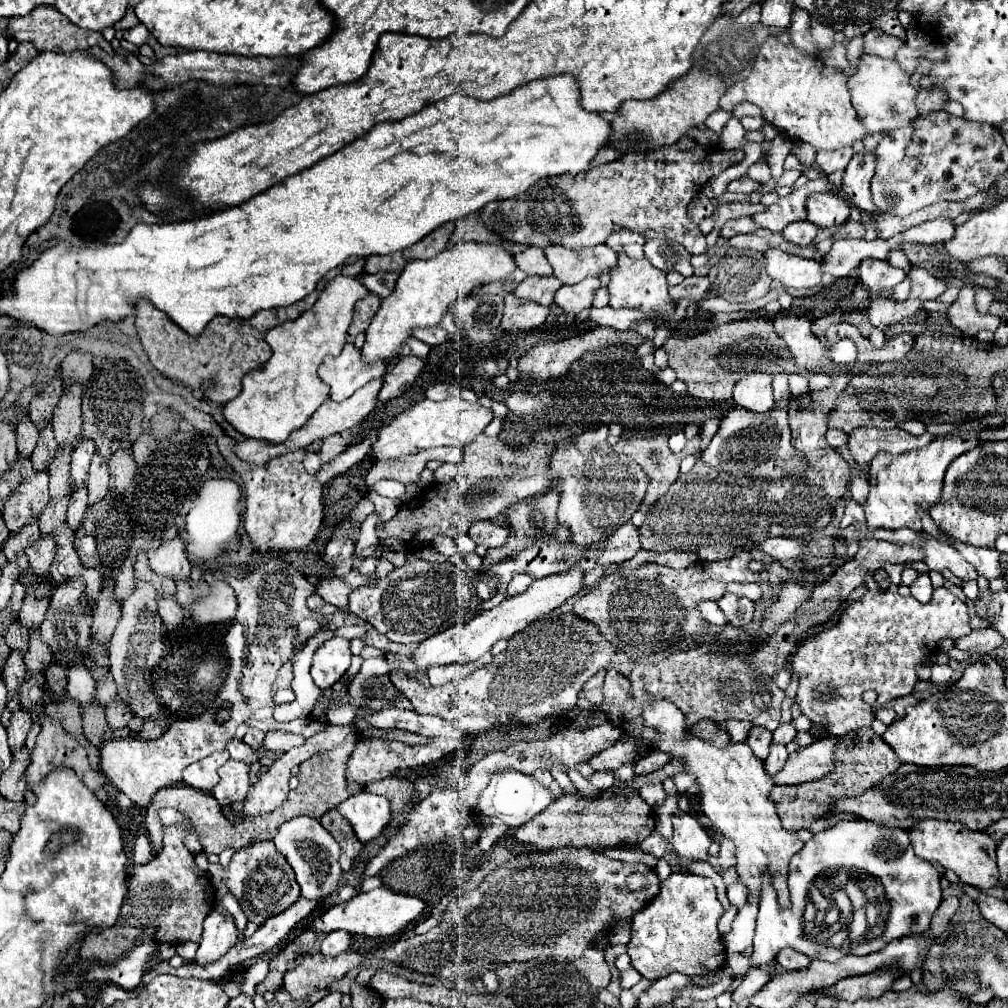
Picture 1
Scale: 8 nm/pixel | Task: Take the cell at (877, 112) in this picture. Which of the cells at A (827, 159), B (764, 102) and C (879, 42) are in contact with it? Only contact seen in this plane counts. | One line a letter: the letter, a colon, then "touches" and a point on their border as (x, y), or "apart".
A: apart
B: touches (854, 109)
C: touches (878, 55)

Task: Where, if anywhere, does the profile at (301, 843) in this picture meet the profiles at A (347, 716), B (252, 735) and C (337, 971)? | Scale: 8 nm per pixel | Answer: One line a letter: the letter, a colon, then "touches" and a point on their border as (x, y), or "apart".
A: apart
B: apart
C: apart

